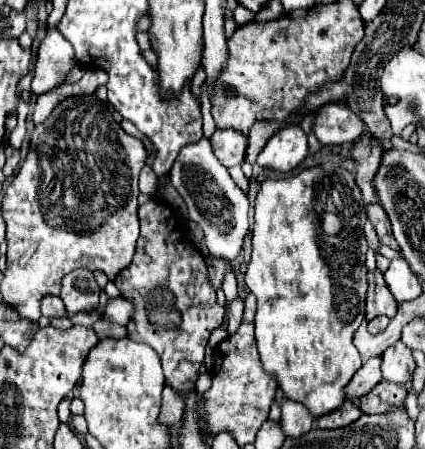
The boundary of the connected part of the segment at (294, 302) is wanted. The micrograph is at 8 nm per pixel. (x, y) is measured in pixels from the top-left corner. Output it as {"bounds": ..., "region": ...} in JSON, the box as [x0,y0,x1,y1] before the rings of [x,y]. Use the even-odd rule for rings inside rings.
{"bounds":[245,169,367,419],"region":[[[303,169],[299,175],[287,177],[287,179],[265,179],[255,201],[254,223],[253,223],[253,253],[245,269],[245,285],[249,291],[257,297],[257,315],[255,315],[255,339],[257,339],[257,349],[261,355],[261,363],[267,375],[273,375],[277,381],[277,387],[285,393],[287,399],[297,401],[309,409],[313,419],[319,419],[327,413],[333,413],[339,409],[345,401],[345,385],[351,381],[355,371],[363,365],[361,355],[357,347],[353,345],[353,335],[359,329],[359,325],[365,319],[365,295],[367,295],[367,283],[361,283],[357,287],[357,311],[353,313],[353,319],[341,319],[341,311],[337,311],[337,287],[333,289],[333,275],[329,275],[329,263],[321,259],[321,247],[317,247],[317,227],[327,227],[325,219],[317,219],[317,211],[313,211],[313,203],[317,203],[317,197],[313,197],[313,169]]]}

